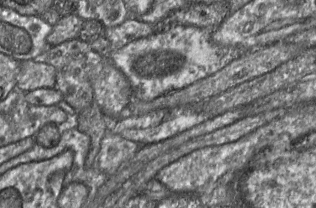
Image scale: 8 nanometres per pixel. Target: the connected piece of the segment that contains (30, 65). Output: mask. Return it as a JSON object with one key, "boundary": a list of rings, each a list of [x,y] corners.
{"boundary":[[[25,60],[20,62],[16,87],[24,92],[39,88],[54,88],[56,71],[43,60]]]}

